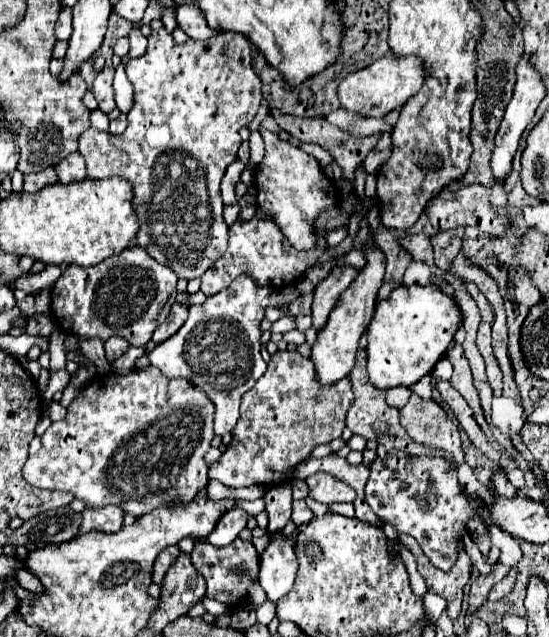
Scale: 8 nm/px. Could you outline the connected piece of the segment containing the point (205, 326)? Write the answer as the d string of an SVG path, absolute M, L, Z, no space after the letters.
M240 276L232 286L206 298L200 306L190 306L184 326L164 344L154 346L148 354L150 362L168 378L186 378L212 398L216 404L214 434L232 432L238 422L240 398L266 372L266 362L260 356L260 322L268 306L284 306L296 300L296 286L272 290L272 286L256 286L252 278Z

